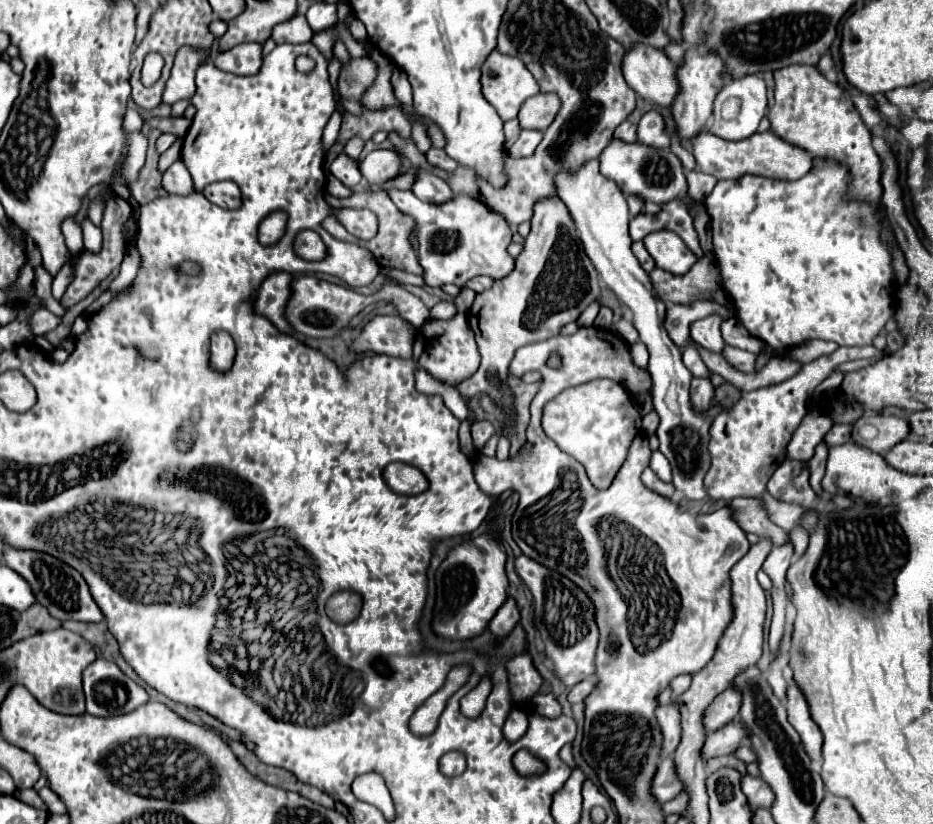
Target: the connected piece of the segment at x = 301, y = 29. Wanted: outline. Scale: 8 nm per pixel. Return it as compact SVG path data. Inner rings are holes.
M306 16L292 18L286 24L278 24L272 32L272 40L276 44L304 44L312 40L312 28L306 22Z

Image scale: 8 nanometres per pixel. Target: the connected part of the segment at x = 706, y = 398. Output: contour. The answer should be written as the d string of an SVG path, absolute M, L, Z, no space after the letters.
M694 378L690 394L692 394L694 406L700 408L700 410L706 410L706 408L712 406L710 400L712 400L712 394L714 394L714 386L708 378Z

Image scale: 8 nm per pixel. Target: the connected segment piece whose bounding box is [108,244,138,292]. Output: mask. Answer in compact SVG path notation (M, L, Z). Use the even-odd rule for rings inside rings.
M130 244L130 248L126 250L126 256L124 256L124 262L120 264L120 272L110 282L110 288L108 290L114 290L116 292L116 290L126 288L136 278L136 272L138 272L138 250L136 250L136 246Z

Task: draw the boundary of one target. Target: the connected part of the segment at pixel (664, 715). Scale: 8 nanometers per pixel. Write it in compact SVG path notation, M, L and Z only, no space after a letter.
M674 698L656 708L656 718L660 722L662 734L664 734L664 746L662 746L662 756L670 754L672 750L676 750L678 746L678 738L682 734L682 726L680 726L680 714L678 714L678 706L674 706Z

